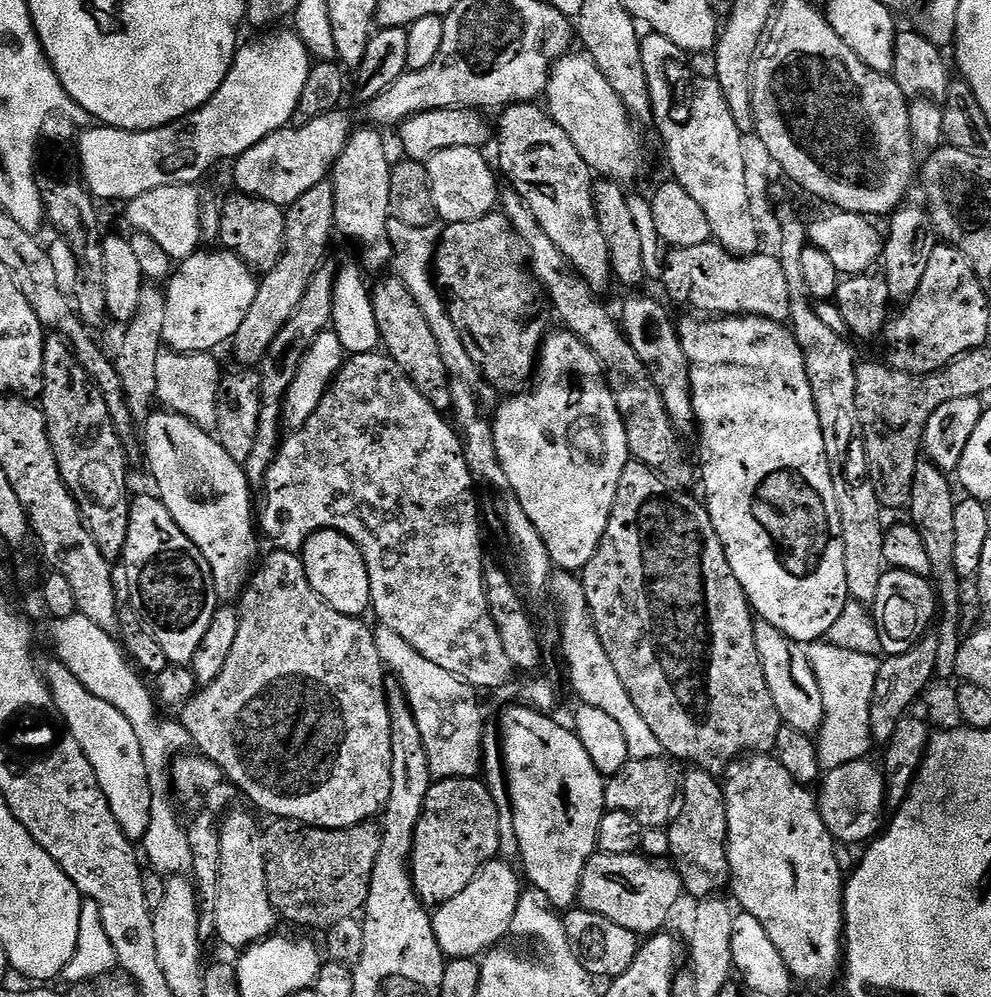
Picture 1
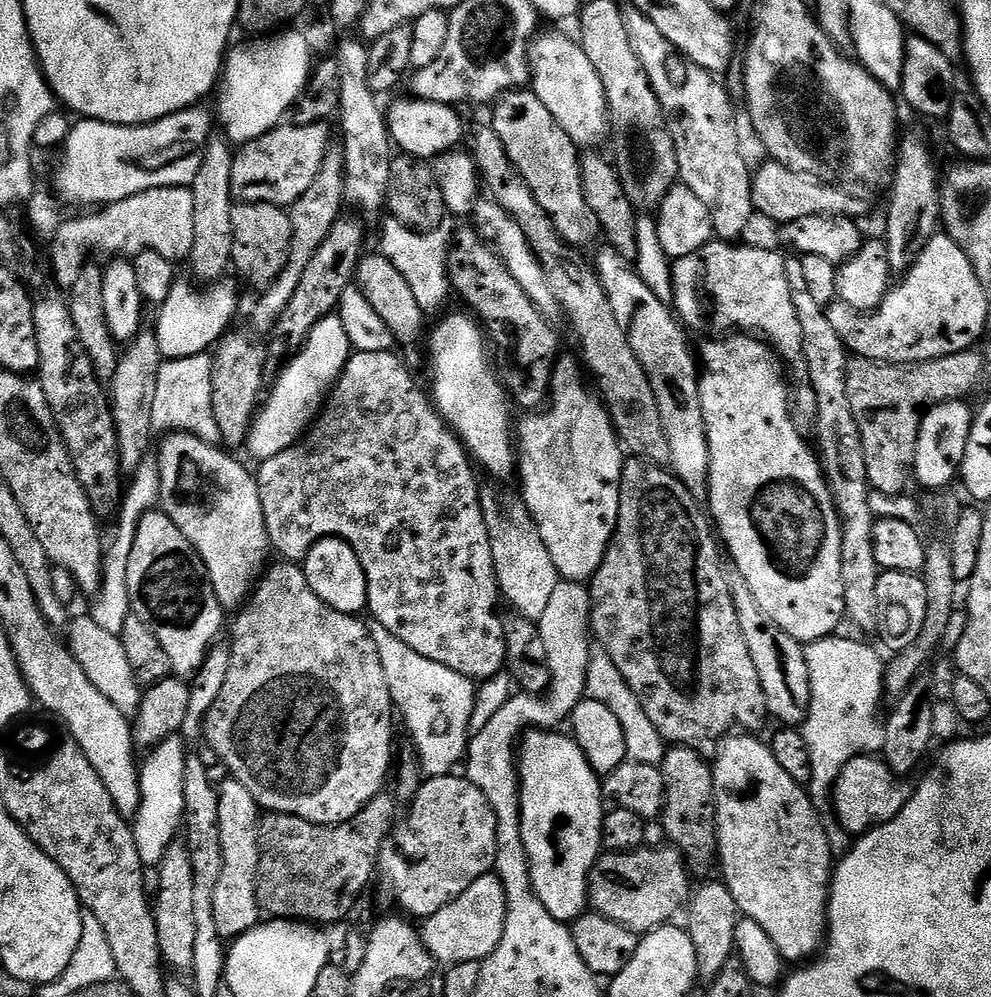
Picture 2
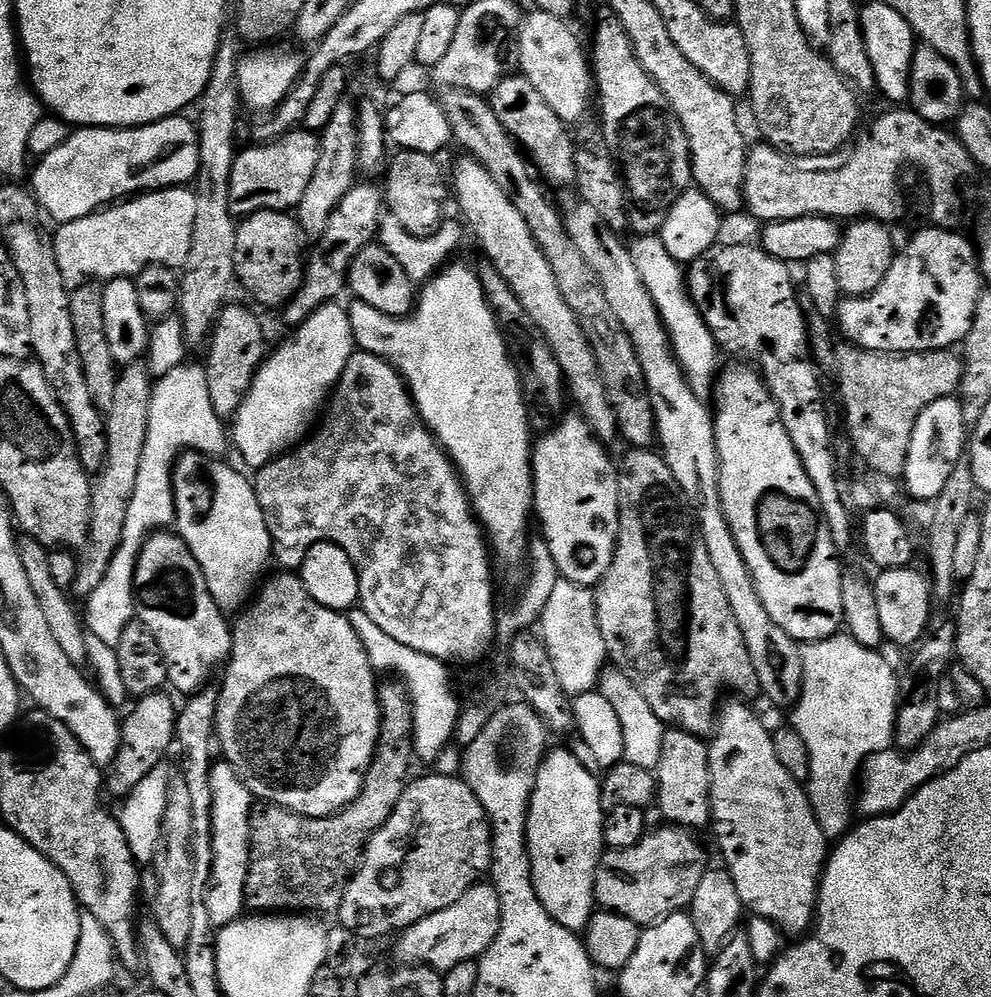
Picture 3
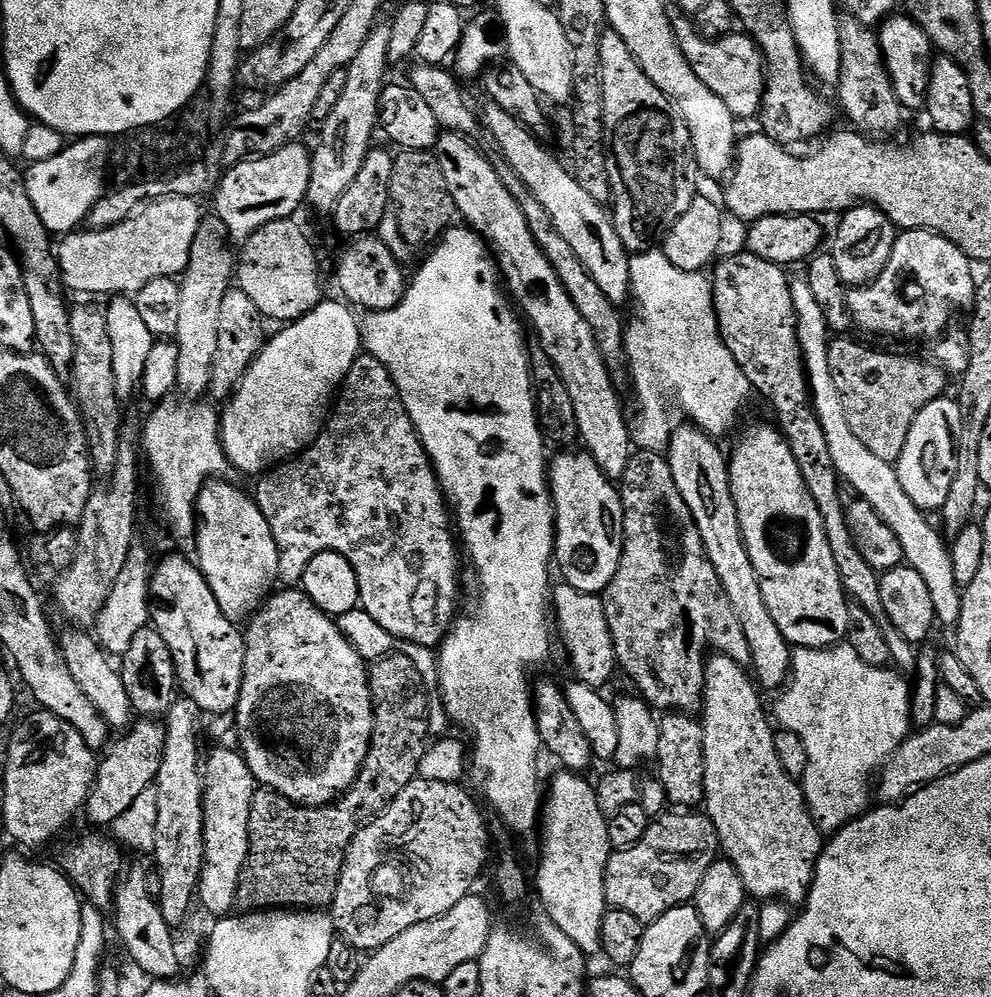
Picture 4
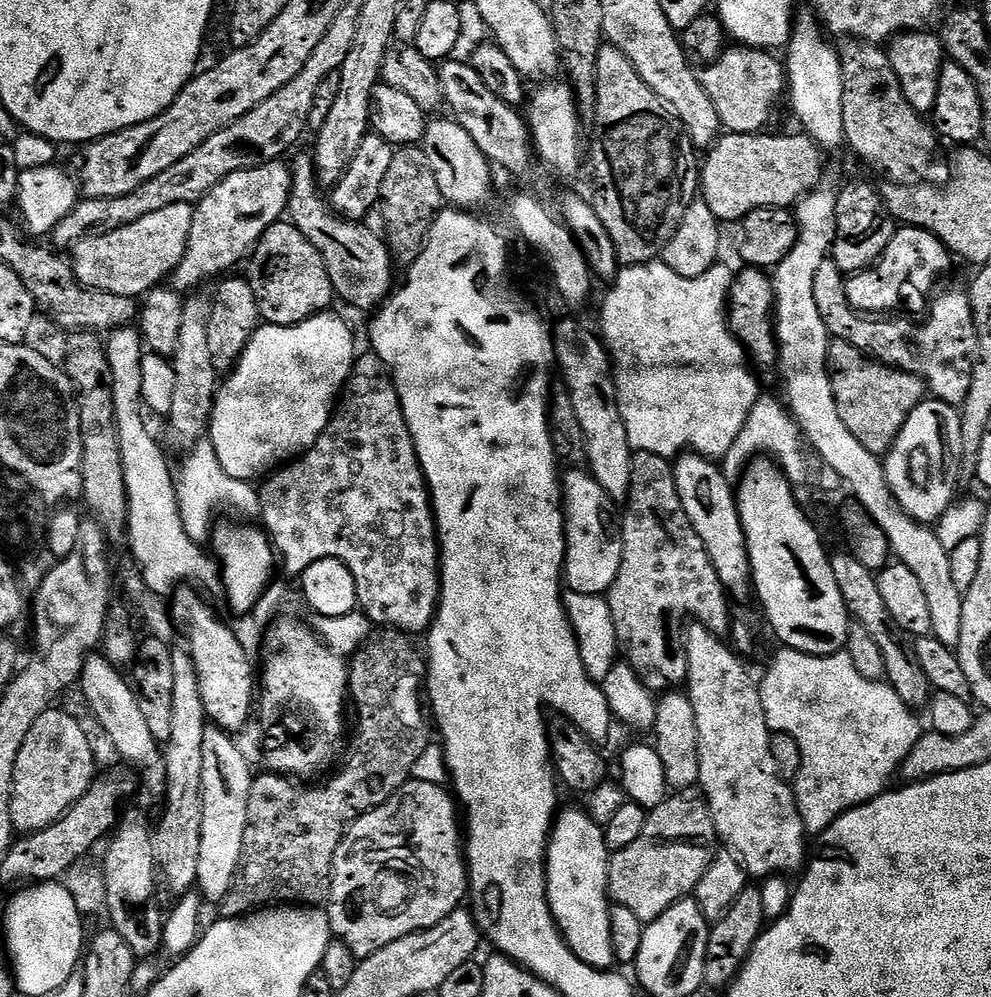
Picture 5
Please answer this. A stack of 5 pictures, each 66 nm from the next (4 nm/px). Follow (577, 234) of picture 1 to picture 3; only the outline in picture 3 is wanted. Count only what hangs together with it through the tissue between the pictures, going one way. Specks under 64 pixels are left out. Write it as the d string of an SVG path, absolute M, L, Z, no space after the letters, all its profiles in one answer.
M523 74L515 75L503 76L493 86L490 93L490 103L494 114L498 117L498 122L502 122L508 135L523 149L531 167L541 177L544 175L556 188L562 187L563 184L575 185L574 150L576 145L569 125L550 108L550 102L546 102L546 98L542 98L542 94L534 90L532 83Z

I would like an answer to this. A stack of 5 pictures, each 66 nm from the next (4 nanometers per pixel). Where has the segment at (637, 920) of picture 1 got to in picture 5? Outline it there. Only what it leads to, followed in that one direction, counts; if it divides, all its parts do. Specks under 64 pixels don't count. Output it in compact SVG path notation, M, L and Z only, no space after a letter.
M669 795L662 806L649 811L642 838L626 846L626 850L618 850L608 857L611 903L626 906L626 910L631 910L639 920L657 920L679 900L689 899L716 857L718 837L714 818L703 799L691 800L690 796Z

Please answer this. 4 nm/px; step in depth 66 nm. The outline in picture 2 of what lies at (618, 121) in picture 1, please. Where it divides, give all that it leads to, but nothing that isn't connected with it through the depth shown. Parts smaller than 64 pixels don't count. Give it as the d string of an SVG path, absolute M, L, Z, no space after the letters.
M548 32L545 36L540 34L533 39L532 47L528 49L528 63L530 65L531 91L535 92L538 98L542 98L546 110L550 110L550 114L554 115L558 124L562 126L562 130L569 134L577 147L586 150L601 147L600 144L609 139L611 131L611 121L608 118L608 99L602 87L602 80L594 66L591 65L584 48L573 37L570 39L558 32Z

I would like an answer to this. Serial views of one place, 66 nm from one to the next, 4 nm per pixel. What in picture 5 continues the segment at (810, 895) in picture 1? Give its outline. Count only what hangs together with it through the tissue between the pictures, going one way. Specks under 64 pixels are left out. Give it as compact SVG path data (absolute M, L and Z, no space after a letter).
M692 622L692 623L689 623L689 625L690 625L689 628L687 625L686 631L683 633L683 636L682 636L682 647L683 647L684 652L688 656L688 679L686 681L686 691L688 693L689 698L691 698L692 700L692 706L694 708L694 715L697 718L697 724L698 724L698 766L700 767L700 781L698 783L698 788L699 790L701 789L702 791L704 791L704 793L702 793L702 796L708 805L710 814L714 818L714 826L716 827L716 835L717 837L719 837L721 841L723 841L723 843L725 840L725 842L728 843L725 845L727 845L727 847L731 849L731 851L735 852L736 855L740 857L740 862L744 866L744 871L748 873L749 877L756 878L756 876L760 876L759 878L776 878L776 877L779 877L781 874L788 874L784 872L796 872L797 871L796 873L799 873L801 869L805 867L806 857L809 855L808 843L810 843L810 840L804 830L804 823L802 822L802 814L798 814L798 806L796 805L796 794L795 794L793 785L789 783L789 781L785 779L785 777L781 776L780 771L778 771L778 769L776 769L776 767L774 766L774 754L770 754L770 742L772 741L772 732L770 731L768 727L768 723L766 722L766 718L764 717L764 711L762 710L762 698L760 697L760 689L758 687L757 681L755 679L752 681L752 676L750 673L748 673L747 666L744 665L742 661L740 661L743 659L741 659L741 657L737 655L737 653L733 651L733 649L729 647L727 643L725 643L726 645L724 645L723 642L720 641L723 639L721 639L721 637L717 635L717 633L712 632L704 624L698 624L698 623Z

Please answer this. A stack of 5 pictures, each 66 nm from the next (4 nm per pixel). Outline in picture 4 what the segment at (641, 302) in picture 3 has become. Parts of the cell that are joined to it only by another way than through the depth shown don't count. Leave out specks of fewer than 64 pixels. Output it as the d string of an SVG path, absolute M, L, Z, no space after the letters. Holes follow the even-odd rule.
M491 102L485 105L478 119L483 131L488 131L489 138L496 143L501 156L499 159L512 167L514 174L518 174L520 181L528 188L529 194L543 206L546 214L550 214L552 227L562 234L562 238L566 238L566 242L570 242L574 254L578 254L578 262L582 262L594 282L598 282L598 290L602 290L612 304L627 305L632 295L630 253L618 234L609 209L594 202L594 198L590 198L590 194L578 186L571 171L565 165L564 168L560 165L559 158L550 149L544 148L537 133L531 132L522 122L510 118L510 114L506 114L506 110L498 105ZM695 426L687 427L677 427L673 431L672 441L666 449L674 486L678 486L682 502L690 506L698 534L702 534L702 546L710 558L710 566L714 566L714 574L718 574L722 590L726 590L726 598L730 598L730 606L734 606L738 622L742 622L742 634L746 634L746 642L750 646L750 664L756 667L754 676L759 687L764 690L783 689L790 679L793 649L784 639L782 630L778 630L778 622L770 618L770 610L766 610L760 579L744 545L738 512L732 498L732 480L728 476L729 457L720 453L716 445L719 443L708 433Z

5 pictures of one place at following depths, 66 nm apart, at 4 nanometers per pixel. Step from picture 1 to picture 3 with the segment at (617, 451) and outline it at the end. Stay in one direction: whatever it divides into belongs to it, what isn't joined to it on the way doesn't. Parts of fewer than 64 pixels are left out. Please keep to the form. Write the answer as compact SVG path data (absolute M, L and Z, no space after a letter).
M571 414L557 428L535 441L532 449L532 499L534 516L540 519L543 539L557 564L559 575L583 588L592 588L610 570L614 558L620 507L618 506L618 468L608 457L603 443L596 439L590 426L578 414Z

